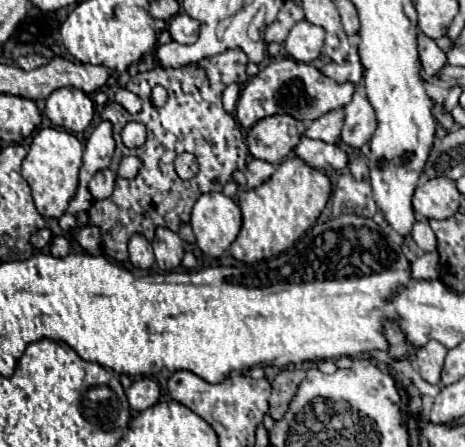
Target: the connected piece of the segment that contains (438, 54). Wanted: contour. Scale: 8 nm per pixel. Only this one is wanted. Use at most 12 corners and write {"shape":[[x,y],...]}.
{"shape":[[418,35],[420,57],[426,79],[446,63],[446,53],[434,39]]}

